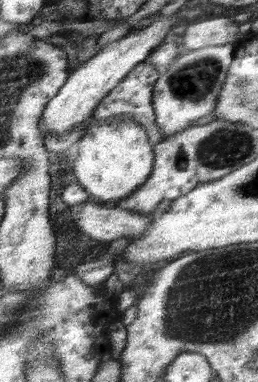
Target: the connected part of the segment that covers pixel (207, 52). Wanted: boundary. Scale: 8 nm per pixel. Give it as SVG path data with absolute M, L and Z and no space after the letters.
M240 40L221 44L221 46L207 46L179 57L175 64L163 71L156 84L155 106L157 122L163 130L165 139L173 138L195 126L197 120L209 116L216 110L219 98L224 92L230 69L236 60L236 49Z

